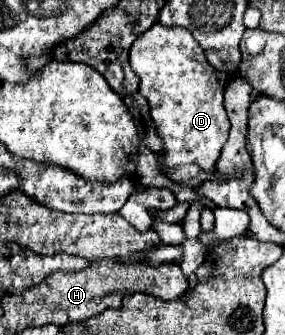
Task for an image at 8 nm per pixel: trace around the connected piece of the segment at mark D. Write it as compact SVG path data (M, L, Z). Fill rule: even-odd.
M159 22L133 42L129 62L139 76L139 94L149 102L157 136L163 140L163 166L197 164L213 172L229 136L229 118L223 108L223 90L229 76L207 62L203 48L193 40L191 32L185 32L185 28L165 28Z

